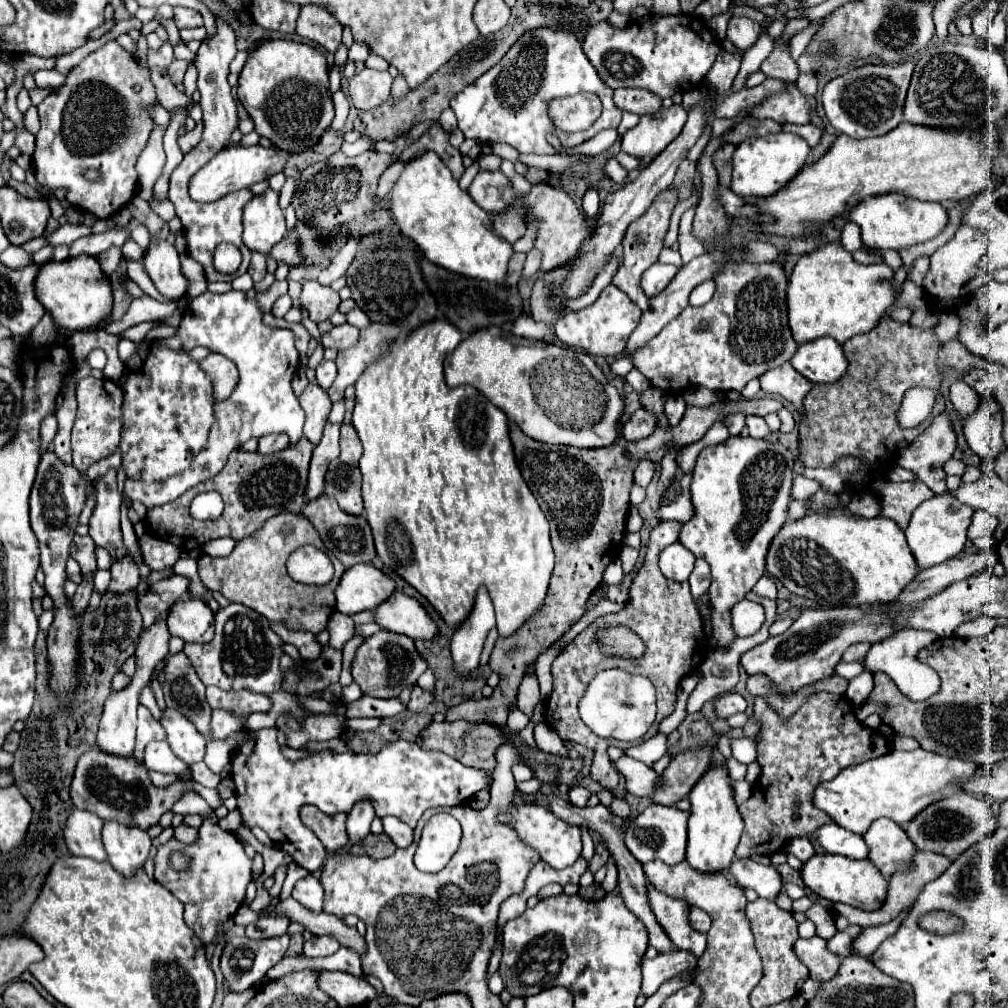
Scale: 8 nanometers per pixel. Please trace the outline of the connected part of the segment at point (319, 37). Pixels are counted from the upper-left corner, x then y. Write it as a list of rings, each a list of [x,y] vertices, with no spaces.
[[[307,4],[301,8],[301,14],[297,18],[297,34],[301,38],[321,44],[329,52],[335,52],[341,44],[339,20],[317,4]]]

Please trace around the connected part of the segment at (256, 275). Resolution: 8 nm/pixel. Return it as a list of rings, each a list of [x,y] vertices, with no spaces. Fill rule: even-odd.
[[[253,252],[253,258],[251,258],[251,264],[249,264],[249,274],[253,278],[253,282],[259,282],[265,278],[265,256],[259,254],[259,252]]]

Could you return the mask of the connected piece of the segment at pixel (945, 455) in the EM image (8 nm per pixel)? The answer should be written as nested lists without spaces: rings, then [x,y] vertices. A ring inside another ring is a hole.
[[[943,410],[935,416],[933,424],[913,442],[913,446],[899,452],[897,464],[909,468],[917,478],[927,484],[935,494],[947,492],[943,464],[951,460],[957,446],[957,436],[949,414]]]

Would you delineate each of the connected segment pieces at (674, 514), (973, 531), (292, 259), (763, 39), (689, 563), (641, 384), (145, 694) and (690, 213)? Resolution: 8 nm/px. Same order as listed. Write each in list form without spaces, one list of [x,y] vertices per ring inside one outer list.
[[[685,474],[681,478],[681,494],[673,502],[659,508],[661,520],[677,520],[677,522],[685,524],[695,516],[695,506],[689,496],[689,484],[691,484],[691,474]]]
[[[977,510],[973,514],[973,520],[971,520],[971,526],[969,526],[969,538],[975,540],[975,538],[981,538],[981,536],[993,536],[995,528],[997,528],[999,520],[997,518],[991,518],[991,514],[987,514],[985,510]]]
[[[293,228],[277,246],[271,248],[269,256],[273,256],[277,262],[285,262],[289,268],[301,266],[303,258],[299,252],[299,240],[297,240],[297,230]]]
[[[765,16],[765,20],[761,22],[761,36],[759,36],[759,42],[755,42],[753,48],[749,48],[743,56],[743,62],[741,62],[741,70],[737,74],[737,80],[733,82],[733,90],[741,90],[745,84],[743,80],[751,74],[751,72],[757,72],[761,62],[769,56],[769,52],[773,50],[773,38],[767,34],[767,28],[771,26],[771,22],[775,22],[777,18],[775,16]]]
[[[679,542],[669,544],[659,554],[659,570],[661,570],[661,574],[665,578],[669,578],[669,580],[675,580],[675,582],[687,580],[691,570],[693,570],[693,564],[695,564],[695,556]]]
[[[631,370],[627,376],[625,376],[625,380],[633,386],[633,390],[635,392],[643,392],[643,390],[647,390],[651,384],[647,382],[647,378],[643,378],[643,374],[639,374],[639,370]]]
[[[150,682],[143,688],[141,691],[140,697],[139,697],[140,704],[146,706],[152,716],[156,719],[159,720],[162,716],[162,711],[160,708],[157,706],[157,702],[155,700],[155,696],[151,690]]]
[[[696,206],[689,208],[681,217],[679,226],[679,252],[683,264],[688,264],[693,258],[705,252],[703,244],[691,234],[692,222],[695,216]]]

